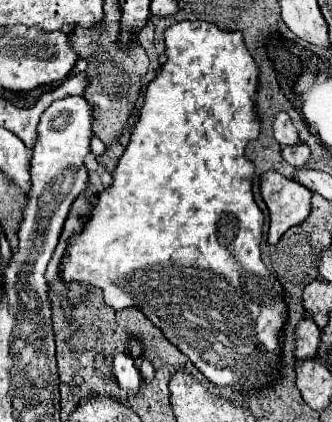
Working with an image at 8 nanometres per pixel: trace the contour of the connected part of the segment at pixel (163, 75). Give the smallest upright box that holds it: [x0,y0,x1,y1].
[61,20,287,394]

